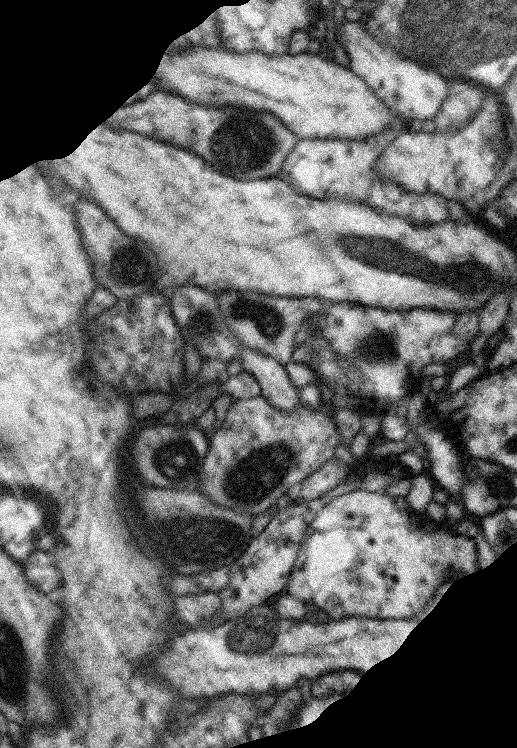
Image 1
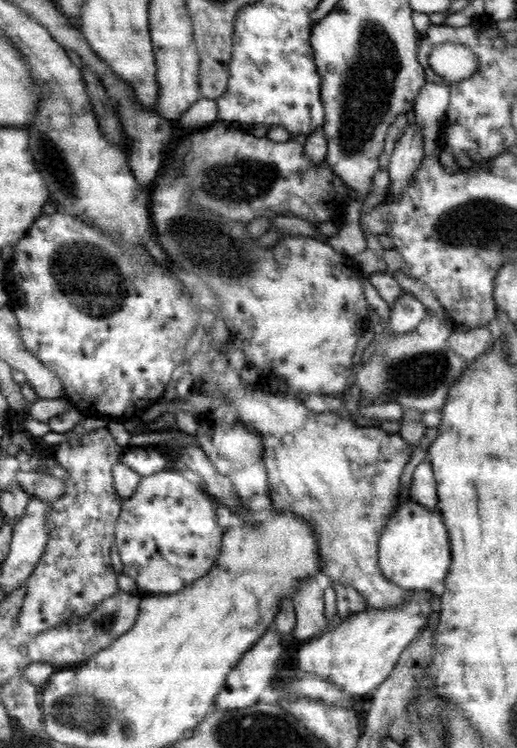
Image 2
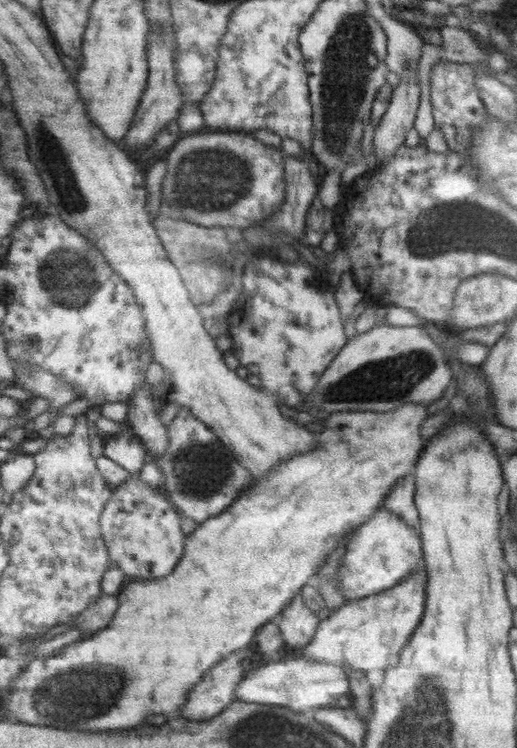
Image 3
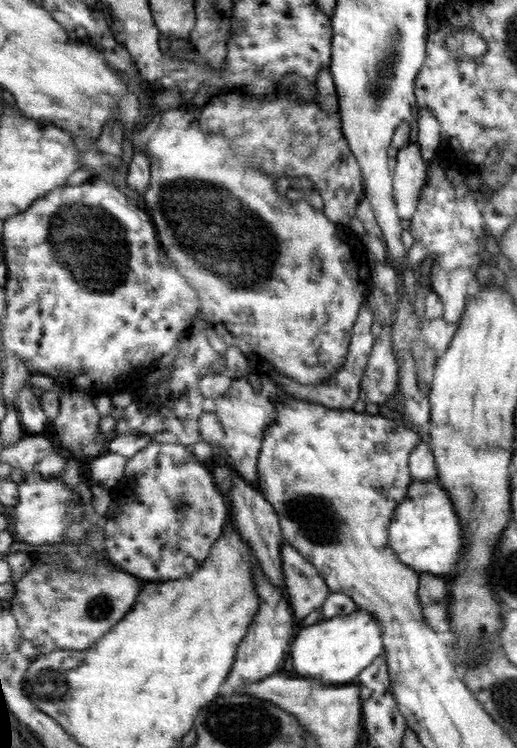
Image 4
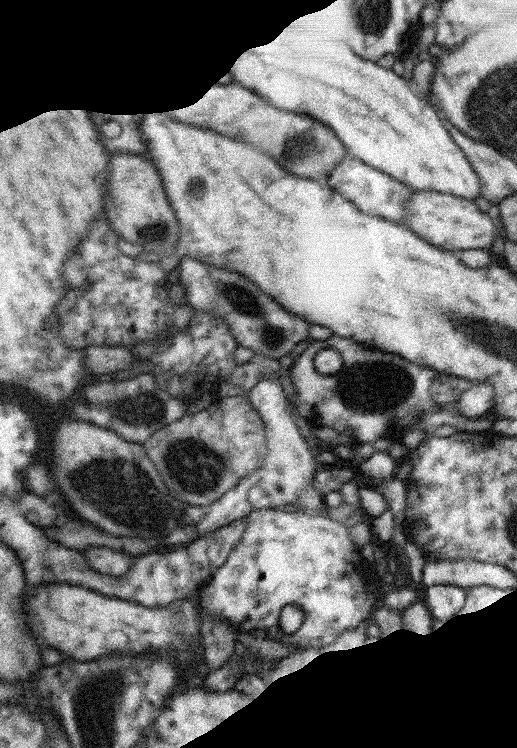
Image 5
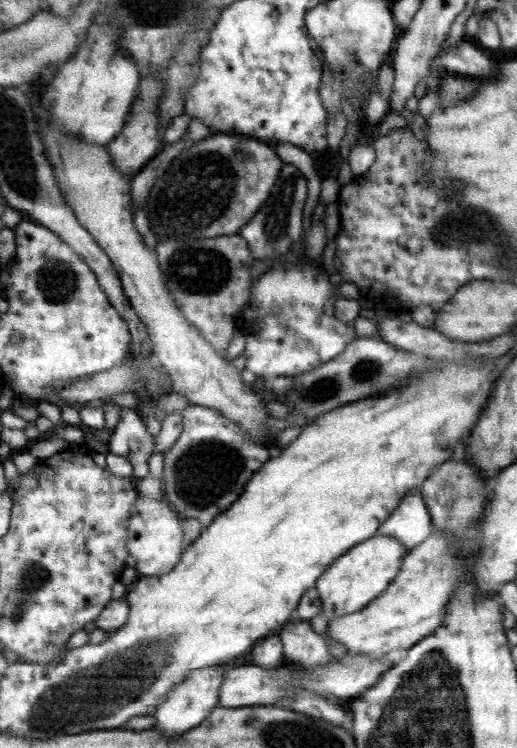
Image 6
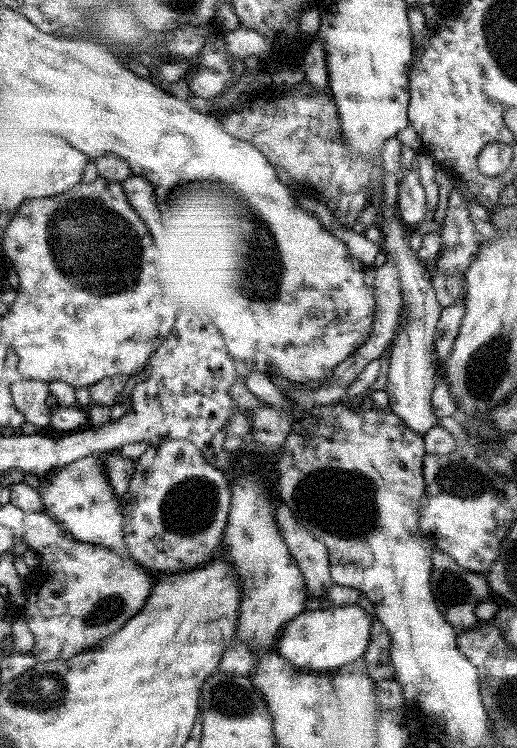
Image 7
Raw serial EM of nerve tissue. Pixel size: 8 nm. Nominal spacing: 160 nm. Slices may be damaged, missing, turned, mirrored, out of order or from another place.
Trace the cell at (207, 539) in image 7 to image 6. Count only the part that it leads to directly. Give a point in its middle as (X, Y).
(156, 533)

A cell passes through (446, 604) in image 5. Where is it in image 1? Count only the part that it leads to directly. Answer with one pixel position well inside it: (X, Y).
(502, 528)

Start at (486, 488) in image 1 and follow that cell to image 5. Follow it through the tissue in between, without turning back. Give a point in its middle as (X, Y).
(466, 573)

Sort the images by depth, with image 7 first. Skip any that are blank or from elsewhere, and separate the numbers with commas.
7, 4, 2, 3, 6, 5, 1

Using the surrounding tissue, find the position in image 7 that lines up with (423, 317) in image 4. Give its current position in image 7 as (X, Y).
(431, 308)

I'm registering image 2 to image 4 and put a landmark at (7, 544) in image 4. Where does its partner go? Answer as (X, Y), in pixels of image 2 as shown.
(13, 555)

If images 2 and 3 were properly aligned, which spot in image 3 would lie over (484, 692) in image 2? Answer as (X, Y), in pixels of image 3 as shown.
(465, 696)

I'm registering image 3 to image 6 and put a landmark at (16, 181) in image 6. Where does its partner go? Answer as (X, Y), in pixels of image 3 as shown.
(21, 186)

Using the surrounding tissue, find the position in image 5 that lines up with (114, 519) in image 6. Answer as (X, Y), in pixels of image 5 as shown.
(442, 462)

